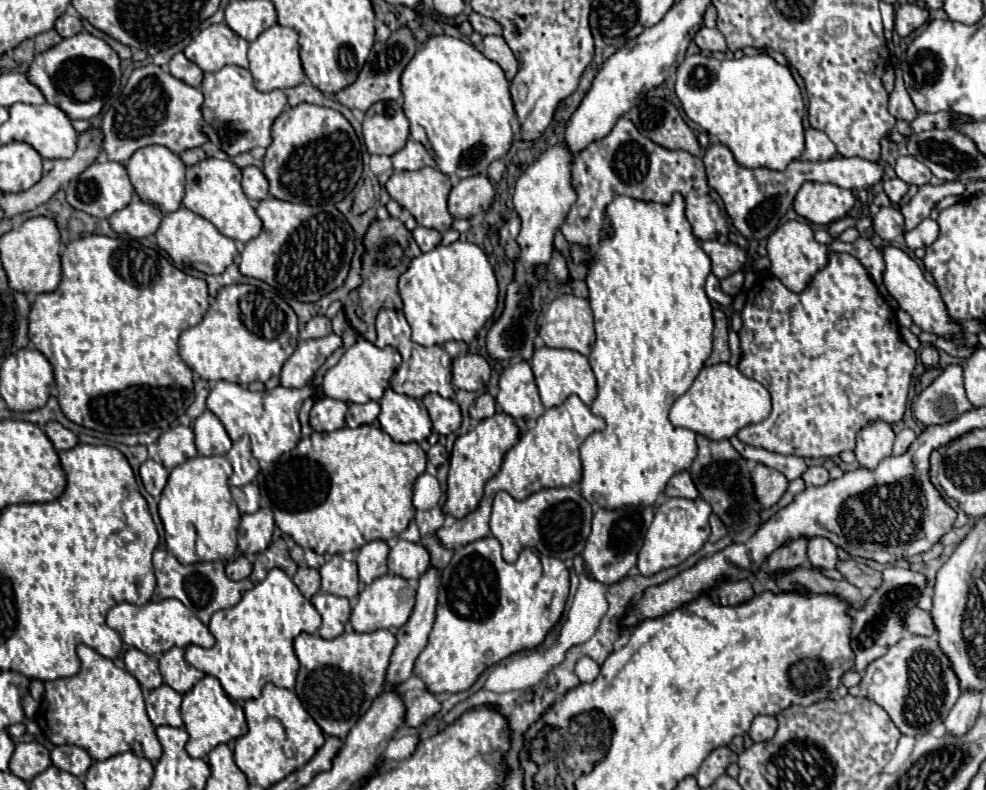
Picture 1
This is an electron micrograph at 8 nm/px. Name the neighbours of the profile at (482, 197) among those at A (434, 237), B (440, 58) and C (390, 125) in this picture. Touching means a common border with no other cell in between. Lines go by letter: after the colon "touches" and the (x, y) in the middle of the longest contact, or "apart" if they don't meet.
A: apart
B: touches (471, 175)
C: apart

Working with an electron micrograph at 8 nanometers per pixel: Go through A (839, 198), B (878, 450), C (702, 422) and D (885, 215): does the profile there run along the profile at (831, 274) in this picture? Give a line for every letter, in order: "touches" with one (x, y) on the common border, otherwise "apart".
A: apart
B: touches (866, 423)
C: touches (765, 389)
D: apart

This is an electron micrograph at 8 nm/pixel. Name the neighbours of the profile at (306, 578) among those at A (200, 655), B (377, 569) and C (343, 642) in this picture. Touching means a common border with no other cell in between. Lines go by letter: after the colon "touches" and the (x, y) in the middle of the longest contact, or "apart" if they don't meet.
A: touches (299, 588)
B: apart
C: apart

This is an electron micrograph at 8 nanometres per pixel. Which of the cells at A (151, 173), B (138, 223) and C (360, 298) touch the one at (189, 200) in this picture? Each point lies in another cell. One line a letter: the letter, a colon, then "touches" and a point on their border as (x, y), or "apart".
A: touches (184, 185)
B: apart
C: apart

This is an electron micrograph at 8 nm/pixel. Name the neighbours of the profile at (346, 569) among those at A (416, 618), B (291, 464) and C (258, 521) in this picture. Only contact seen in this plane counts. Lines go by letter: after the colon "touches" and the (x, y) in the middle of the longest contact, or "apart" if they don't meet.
A: apart
B: touches (339, 553)
C: apart

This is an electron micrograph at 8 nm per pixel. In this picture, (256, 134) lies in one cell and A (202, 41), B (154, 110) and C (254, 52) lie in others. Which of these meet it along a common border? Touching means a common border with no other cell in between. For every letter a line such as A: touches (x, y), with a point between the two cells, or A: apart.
A: touches (226, 65)
B: touches (201, 115)
C: touches (266, 91)

